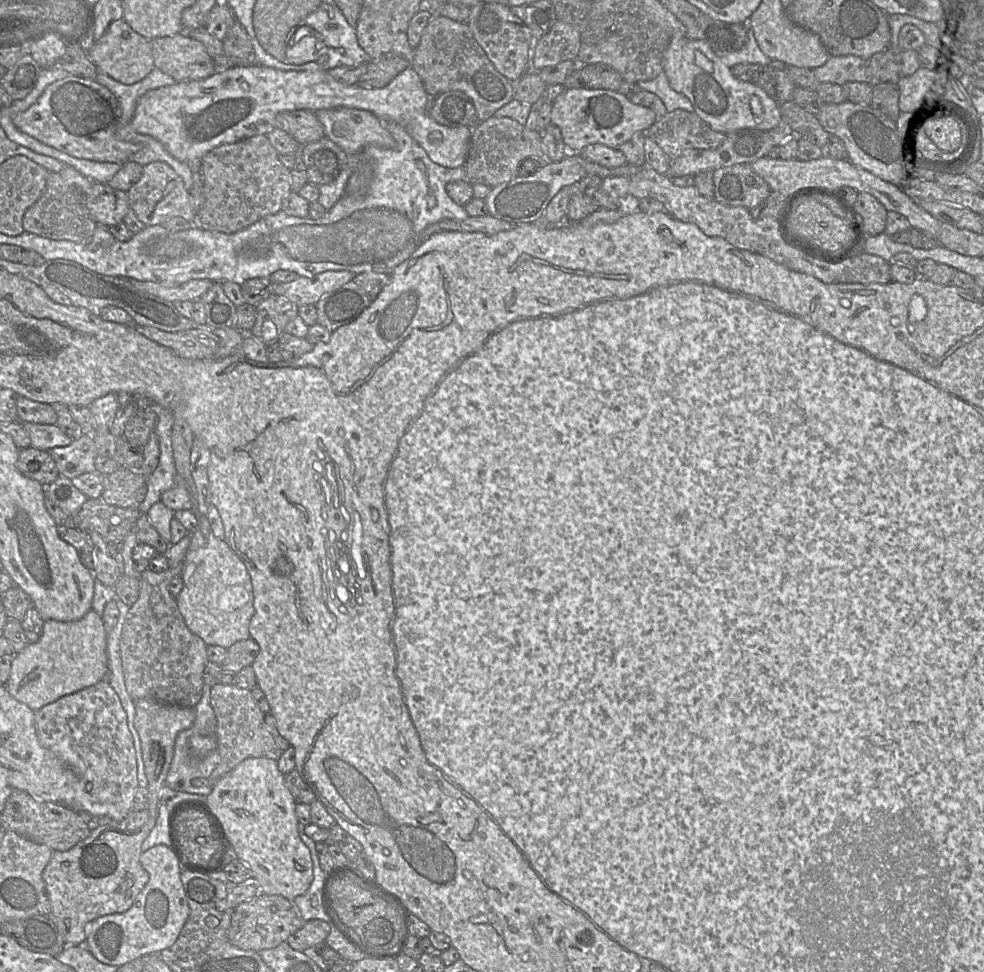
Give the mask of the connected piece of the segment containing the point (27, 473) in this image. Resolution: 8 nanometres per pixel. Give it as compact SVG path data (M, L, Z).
M32 447L20 449L16 462L18 471L25 477L48 486L59 477L55 461L46 450Z

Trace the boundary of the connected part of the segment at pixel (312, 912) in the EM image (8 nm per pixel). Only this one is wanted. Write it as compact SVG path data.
M298 823L297 828L300 839L309 849L313 863L314 879L307 892L294 899L294 904L306 922L310 920L323 920L329 923L329 918L324 912L321 903L321 890L325 872L320 867L319 857L316 852L316 842L304 833L304 825Z

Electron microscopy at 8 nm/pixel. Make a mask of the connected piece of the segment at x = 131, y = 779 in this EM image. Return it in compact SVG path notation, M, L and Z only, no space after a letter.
M107 679L66 695L34 712L40 744L65 762L79 778L72 809L122 823L138 788L136 753L127 715Z

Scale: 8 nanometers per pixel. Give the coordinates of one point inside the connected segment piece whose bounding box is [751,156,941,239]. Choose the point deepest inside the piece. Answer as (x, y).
(785, 176)

